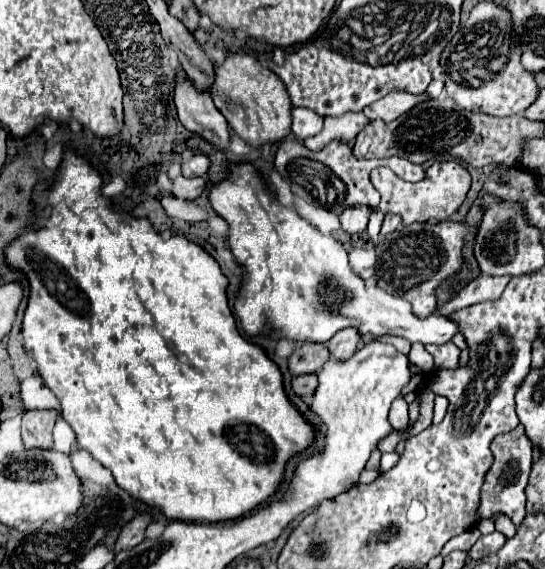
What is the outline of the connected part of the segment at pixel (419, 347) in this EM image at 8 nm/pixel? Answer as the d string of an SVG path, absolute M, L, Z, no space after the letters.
M416 342L411 346L411 350L408 355L408 359L411 363L416 364L422 371L428 373L434 369L434 361L432 355L430 355L423 344Z

